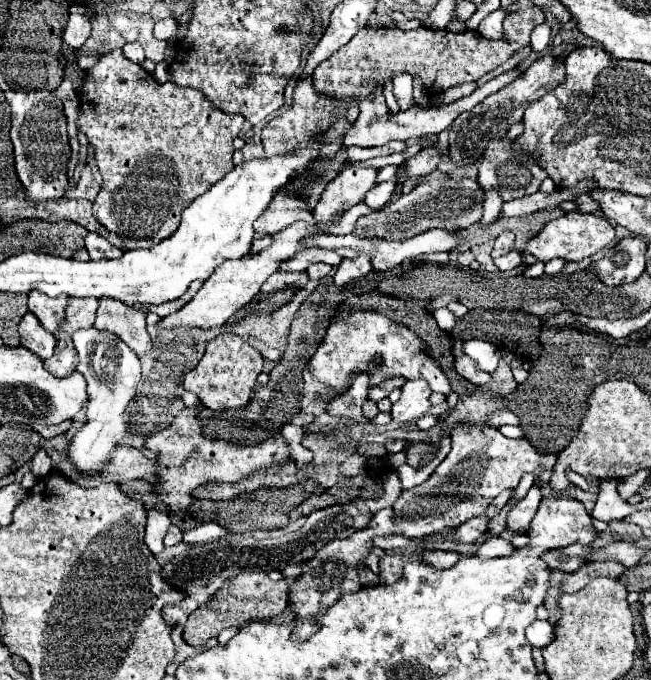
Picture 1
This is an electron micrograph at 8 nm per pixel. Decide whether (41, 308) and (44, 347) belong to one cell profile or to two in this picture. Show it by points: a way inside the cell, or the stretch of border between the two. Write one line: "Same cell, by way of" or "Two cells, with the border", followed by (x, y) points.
Two cells, with the border (28, 312), (33, 313), (41, 322), (41, 325), (54, 336)

